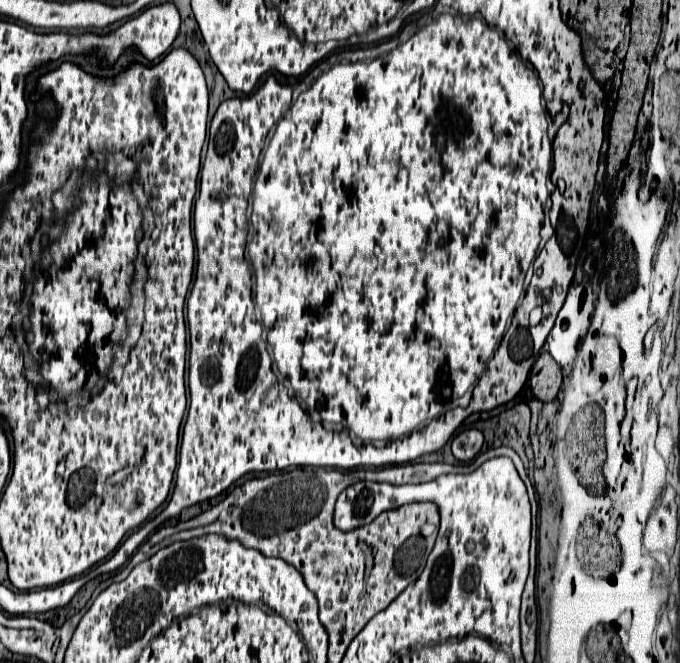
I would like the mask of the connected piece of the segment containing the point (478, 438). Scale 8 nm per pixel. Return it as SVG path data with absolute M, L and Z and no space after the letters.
M463 429L451 441L451 453L459 461L471 461L483 445L483 433L477 429Z

